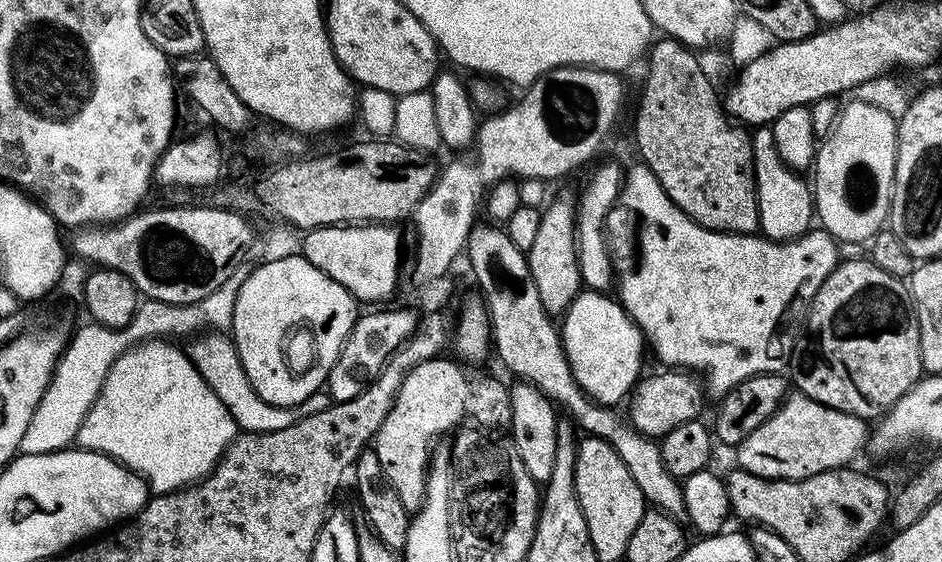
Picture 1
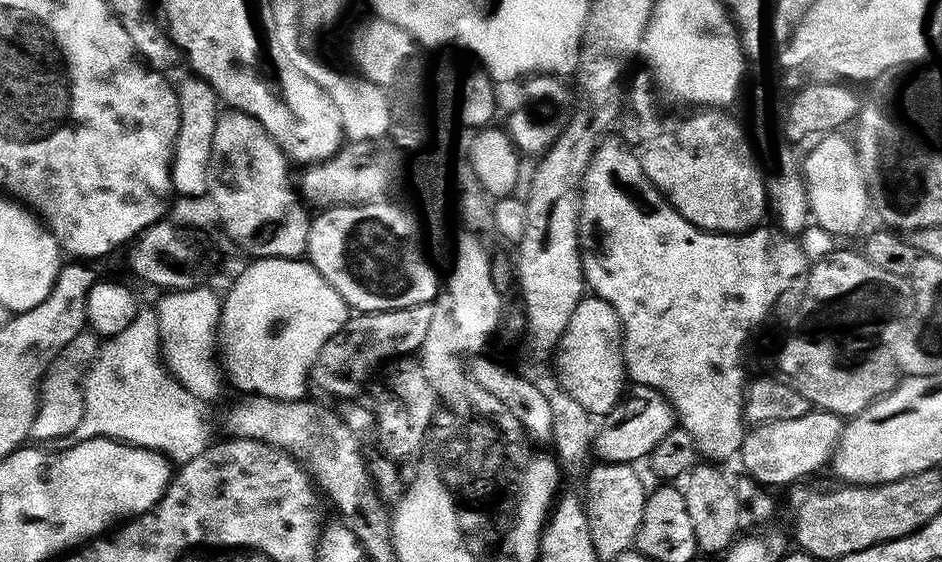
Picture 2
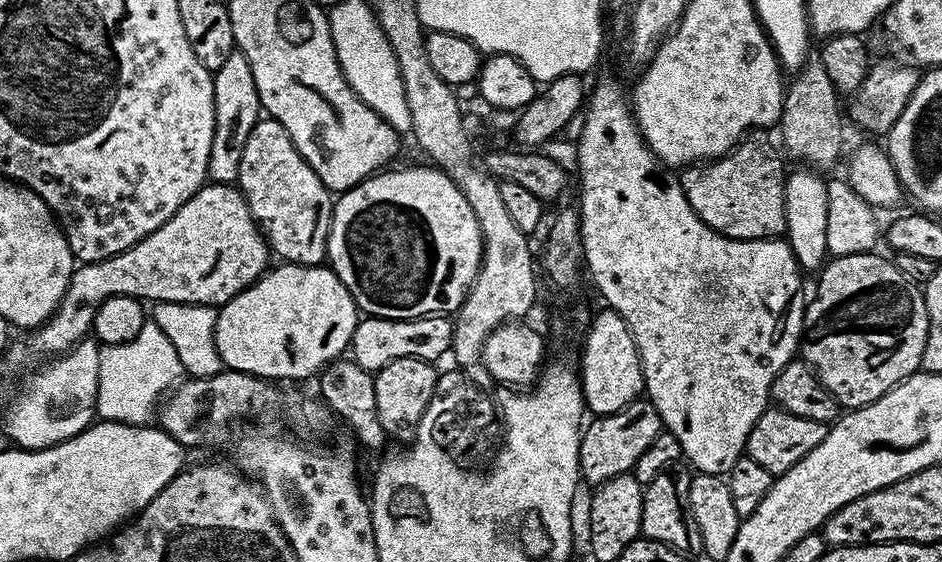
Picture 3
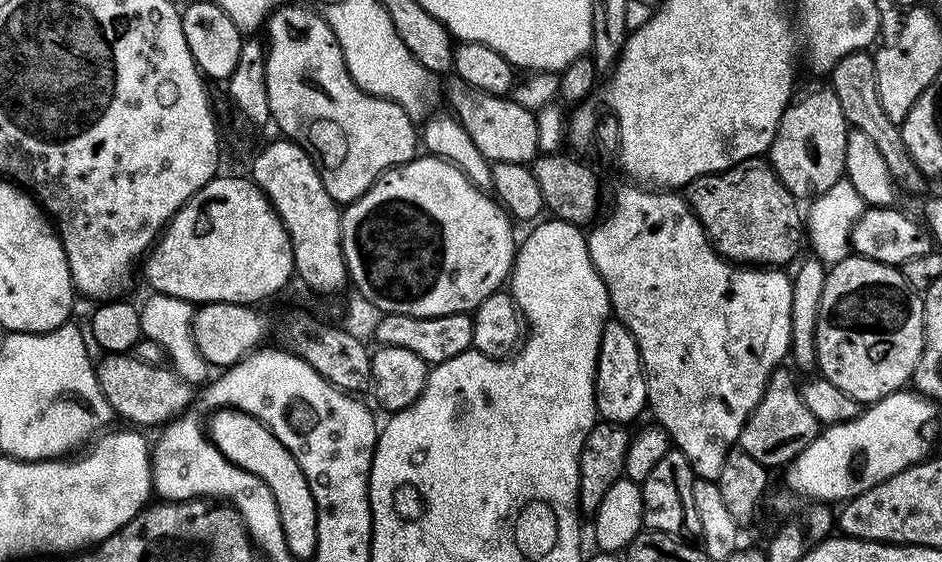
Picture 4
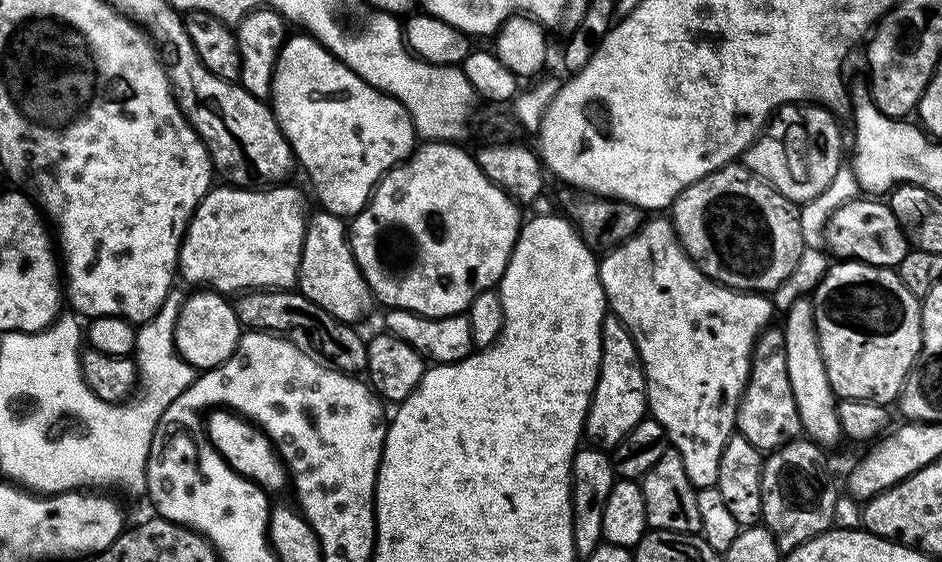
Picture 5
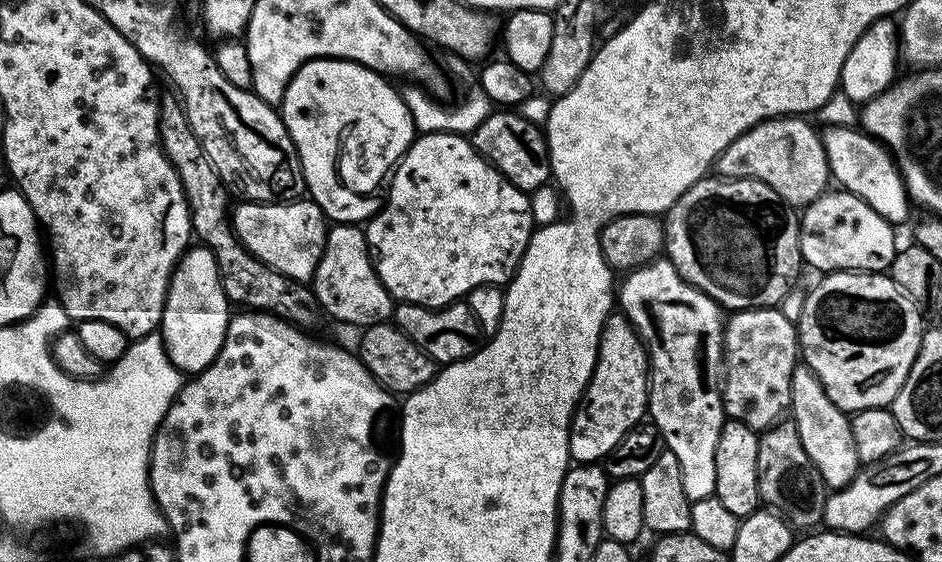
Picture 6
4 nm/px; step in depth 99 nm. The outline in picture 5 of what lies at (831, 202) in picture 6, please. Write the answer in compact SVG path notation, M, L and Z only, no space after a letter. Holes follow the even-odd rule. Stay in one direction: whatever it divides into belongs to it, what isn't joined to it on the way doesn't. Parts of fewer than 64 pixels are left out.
M880 198L851 199L828 219L824 231L826 248L840 260L860 260L863 264L873 264L879 268L895 269L902 258L910 251L908 237L898 218L889 205ZM868 199L868 200L864 200ZM882 200L882 201L880 201Z

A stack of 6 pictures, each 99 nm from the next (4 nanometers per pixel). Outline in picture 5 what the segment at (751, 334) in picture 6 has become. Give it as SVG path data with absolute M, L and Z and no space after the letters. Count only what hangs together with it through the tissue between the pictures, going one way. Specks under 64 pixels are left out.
M769 327L756 341L752 357L752 373L744 388L744 397L736 411L736 432L746 438L761 453L773 452L801 435L800 415L790 388L790 374L786 374L784 333L779 327Z

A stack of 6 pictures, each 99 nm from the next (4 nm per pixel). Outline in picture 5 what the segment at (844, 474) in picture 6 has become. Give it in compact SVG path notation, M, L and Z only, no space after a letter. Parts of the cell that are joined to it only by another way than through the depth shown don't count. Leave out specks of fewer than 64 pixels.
M811 299L794 301L784 316L782 331L786 374L790 374L790 388L794 390L794 400L798 406L803 435L821 446L836 444L842 440L836 409L838 397L830 386L830 378L826 374L826 362L822 358L822 350L818 342L815 303Z

